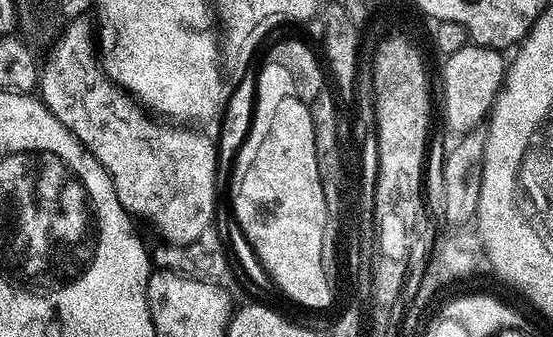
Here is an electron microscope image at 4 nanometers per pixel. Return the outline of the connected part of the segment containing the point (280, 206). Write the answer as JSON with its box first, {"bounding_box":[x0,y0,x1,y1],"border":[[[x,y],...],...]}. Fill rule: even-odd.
{"bounding_box":[232,61,330,307],"border":[[[271,61],[265,63],[264,74],[256,75],[256,108],[252,114],[252,127],[232,165],[232,215],[236,218],[233,220],[250,241],[260,264],[268,271],[269,280],[280,286],[278,291],[281,296],[296,295],[296,299],[300,299],[299,304],[312,303],[312,307],[324,307],[330,294],[328,283],[324,283],[324,271],[320,271],[327,209],[318,173],[312,112],[309,104],[294,93],[290,73],[286,73],[282,65]]]}

